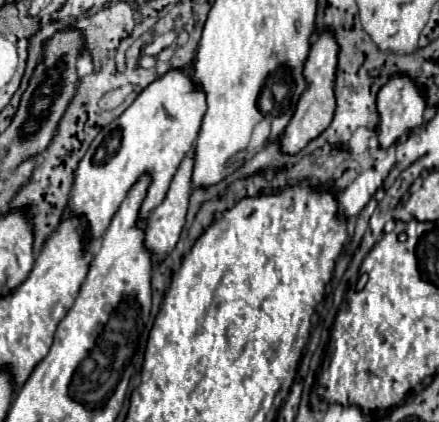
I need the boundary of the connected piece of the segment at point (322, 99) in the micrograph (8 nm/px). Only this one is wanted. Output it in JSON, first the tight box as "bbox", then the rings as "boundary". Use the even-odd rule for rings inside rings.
{"bbox":[279,32,337,154],"boundary":[[[321,32],[319,40],[311,46],[309,58],[303,68],[303,76],[307,82],[305,92],[301,94],[295,114],[285,128],[285,132],[279,138],[279,148],[283,154],[299,154],[313,138],[317,138],[331,122],[333,110],[335,110],[335,94],[333,94],[333,82],[335,82],[335,66],[337,66],[337,42],[329,32]]]}

